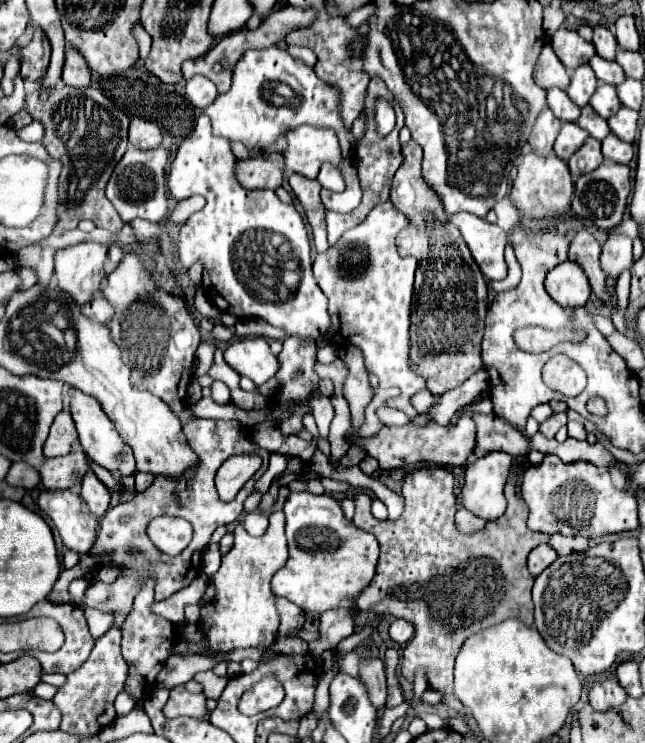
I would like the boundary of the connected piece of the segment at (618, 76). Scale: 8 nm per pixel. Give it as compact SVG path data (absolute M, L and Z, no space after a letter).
M591 57L589 61L591 69L595 71L597 79L603 81L603 83L609 83L609 85L619 85L625 81L625 73L623 69L619 69L619 65L615 61L607 61L607 59L601 59L601 57Z

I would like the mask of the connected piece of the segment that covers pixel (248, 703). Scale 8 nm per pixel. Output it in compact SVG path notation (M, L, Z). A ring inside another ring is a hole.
M263 677L259 683L253 685L253 689L243 693L239 701L239 711L243 715L257 715L277 707L283 701L283 697L285 691L277 677Z

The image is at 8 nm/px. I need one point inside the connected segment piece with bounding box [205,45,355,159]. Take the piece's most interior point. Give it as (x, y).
(271, 93)

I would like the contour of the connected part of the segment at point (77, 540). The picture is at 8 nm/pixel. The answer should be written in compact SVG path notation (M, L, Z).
M47 489L41 491L37 505L53 519L65 547L85 555L95 541L97 519L81 511L79 495L69 489Z

